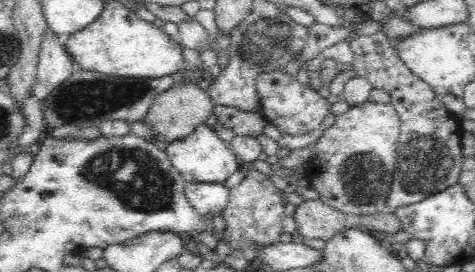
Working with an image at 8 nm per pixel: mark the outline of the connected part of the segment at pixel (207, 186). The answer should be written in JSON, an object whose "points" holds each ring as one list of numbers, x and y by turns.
{"points":[[187,182,186,198,201,218,208,214,216,216,228,205,230,190,225,183]]}

